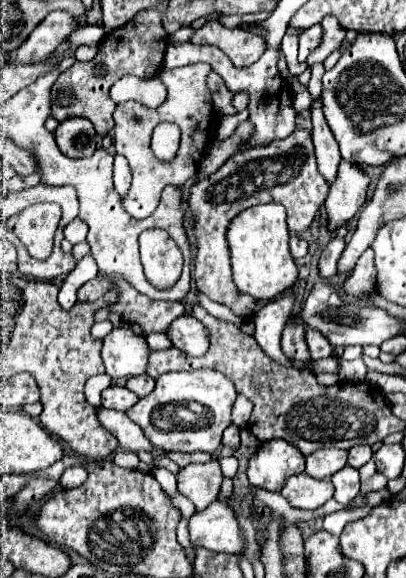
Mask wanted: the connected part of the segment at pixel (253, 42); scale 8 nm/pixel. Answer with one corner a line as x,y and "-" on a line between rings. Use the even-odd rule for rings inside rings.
211,20
199,28
191,42
219,46
237,68
251,66
265,50
265,42
259,36
241,30
227,30
219,24
219,20

